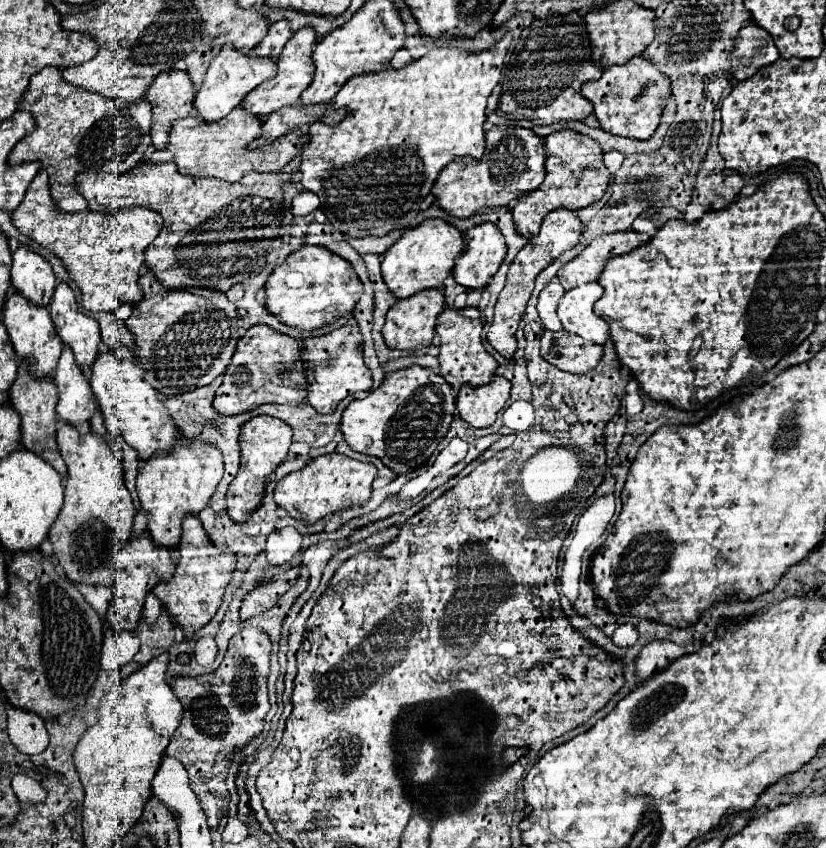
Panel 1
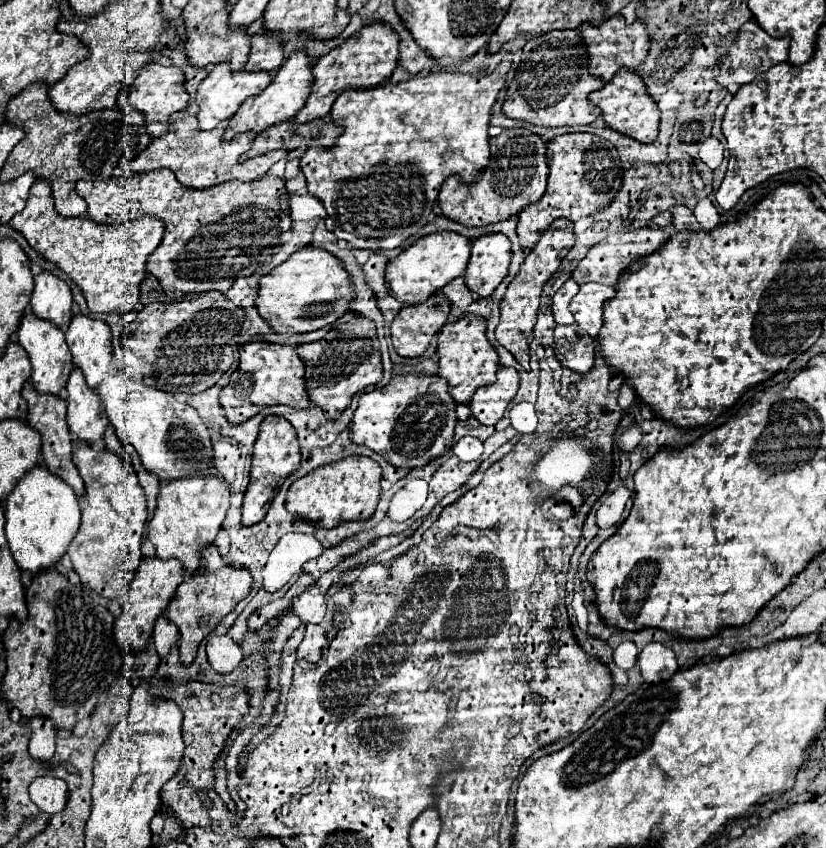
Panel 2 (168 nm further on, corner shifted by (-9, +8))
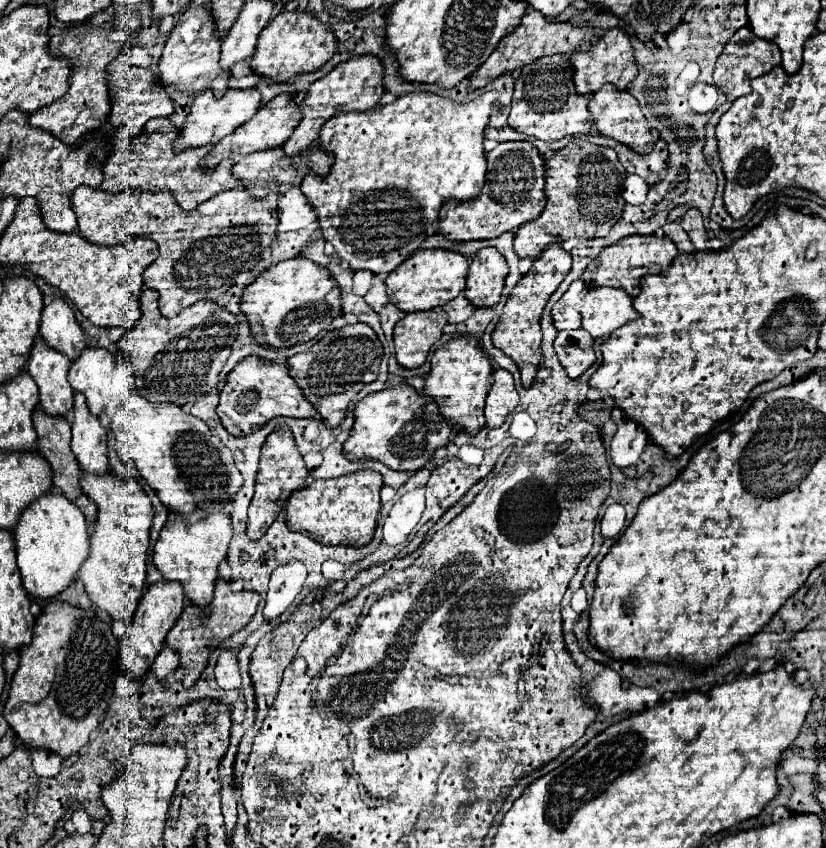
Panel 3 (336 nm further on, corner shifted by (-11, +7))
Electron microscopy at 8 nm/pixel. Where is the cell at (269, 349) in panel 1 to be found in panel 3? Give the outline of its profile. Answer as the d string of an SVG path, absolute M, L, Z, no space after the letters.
M244 358L238 366L234 366L220 392L220 404L216 412L222 426L232 436L252 434L276 416L318 418L314 406L302 396L302 390L298 388L294 378L290 378L288 364L276 364L260 358Z

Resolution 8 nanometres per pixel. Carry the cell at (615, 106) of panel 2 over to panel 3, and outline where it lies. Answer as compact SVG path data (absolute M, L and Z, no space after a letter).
M604 84L588 102L588 110L594 118L594 126L598 130L598 134L606 136L606 138L614 138L624 146L630 146L634 152L638 154L648 154L654 146L652 142L652 134L648 128L648 122L640 110L640 104L636 102L636 98L632 98L630 92L620 92L616 90L616 86L608 86Z

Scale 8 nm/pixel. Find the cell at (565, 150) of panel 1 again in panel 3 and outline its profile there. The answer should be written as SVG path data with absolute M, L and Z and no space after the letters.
M574 140L564 150L556 152L556 156L546 162L546 208L536 222L528 222L528 226L520 226L520 230L516 230L516 256L538 258L548 244L564 242L572 236L604 238L622 216L626 204L622 198L624 180L626 172L612 148L592 146L586 140Z

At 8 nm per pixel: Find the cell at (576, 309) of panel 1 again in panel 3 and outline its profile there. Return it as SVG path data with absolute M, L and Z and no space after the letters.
M596 286L588 290L580 308L582 328L592 338L608 338L616 328L638 318L632 298L624 290Z

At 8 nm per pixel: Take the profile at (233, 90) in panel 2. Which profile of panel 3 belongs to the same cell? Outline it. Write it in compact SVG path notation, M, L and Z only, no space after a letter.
M206 90L204 94L198 94L190 114L186 116L182 128L180 128L180 136L174 142L174 150L186 150L186 148L198 148L198 146L206 146L206 144L218 144L224 136L232 134L238 126L242 126L244 122L248 122L256 110L260 108L260 94L258 90L228 90L220 100L214 98L212 90Z

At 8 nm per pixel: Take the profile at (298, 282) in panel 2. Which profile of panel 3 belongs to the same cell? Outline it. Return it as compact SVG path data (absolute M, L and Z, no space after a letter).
M302 256L278 262L264 270L252 284L244 288L240 310L250 324L256 344L272 348L288 348L310 342L322 330L326 330L336 316L342 314L340 290L336 290L336 284L332 278L328 278L328 270L308 262Z

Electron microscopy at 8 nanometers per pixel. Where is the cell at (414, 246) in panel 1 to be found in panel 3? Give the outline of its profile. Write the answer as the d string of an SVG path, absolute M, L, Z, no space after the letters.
M416 250L386 278L386 294L402 312L432 310L454 300L466 288L468 260L462 254L448 250Z

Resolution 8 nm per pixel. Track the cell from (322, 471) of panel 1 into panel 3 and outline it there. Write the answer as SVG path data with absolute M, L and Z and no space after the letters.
M372 470L348 474L344 478L330 478L330 480L316 480L310 486L296 490L286 502L286 524L290 530L306 534L308 538L330 544L330 546L366 546L376 530L376 516L380 512L380 490L382 490L382 478L380 474Z

